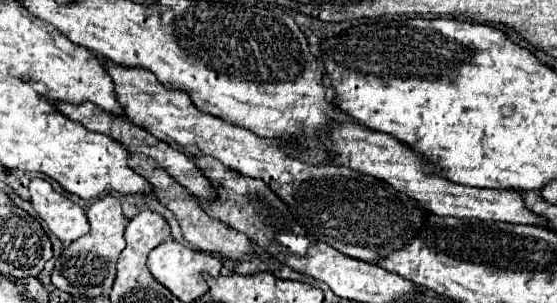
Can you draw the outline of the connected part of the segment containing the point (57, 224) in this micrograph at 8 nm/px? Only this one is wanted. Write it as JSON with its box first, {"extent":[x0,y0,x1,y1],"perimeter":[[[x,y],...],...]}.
{"extent":[30,178,90,244],"perimeter":[[[34,178],[30,182],[30,196],[34,210],[48,224],[50,232],[58,240],[62,240],[62,244],[70,244],[90,232],[90,224],[86,220],[84,210],[66,196],[58,194],[50,186],[50,182]]]}

